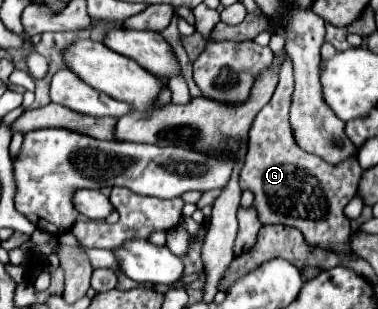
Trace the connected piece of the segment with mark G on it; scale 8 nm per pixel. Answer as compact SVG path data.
M272 35L268 45L276 55L284 57L282 69L278 73L276 91L266 107L254 117L248 133L246 161L240 171L240 187L254 193L252 207L258 213L262 225L290 225L302 231L308 243L324 247L336 253L352 253L350 249L350 221L344 217L344 207L356 195L356 187L362 175L362 167L356 159L330 165L318 155L306 153L294 143L288 125L290 97L294 89L294 71L290 57L284 55L284 37Z

